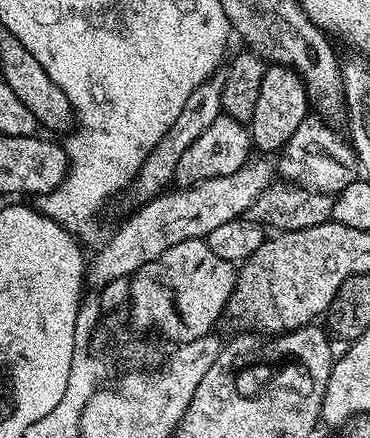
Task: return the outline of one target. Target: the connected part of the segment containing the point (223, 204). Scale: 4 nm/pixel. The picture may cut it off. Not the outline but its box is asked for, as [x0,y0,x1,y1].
[87,158,275,288]

